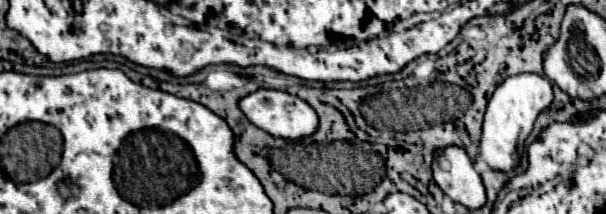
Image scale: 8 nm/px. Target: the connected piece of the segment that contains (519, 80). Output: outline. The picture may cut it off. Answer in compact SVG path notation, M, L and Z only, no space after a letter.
M539 74L509 76L497 86L497 90L493 92L487 104L483 136L481 136L481 156L493 170L507 172L517 166L521 150L523 150L523 142L533 128L535 116L543 112L543 108L547 108L551 100L553 100L551 82Z

